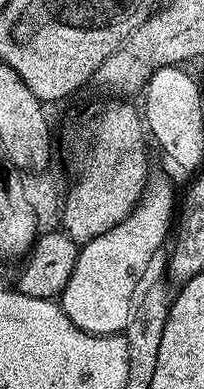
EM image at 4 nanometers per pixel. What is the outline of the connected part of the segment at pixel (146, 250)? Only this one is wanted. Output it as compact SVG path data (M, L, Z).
M151 174L146 181L146 187L142 190L141 197L138 198L138 204L132 209L132 213L124 221L120 221L120 225L116 225L112 229L108 229L108 233L100 233L100 237L92 237L92 241L81 244L78 248L78 256L76 257L76 267L72 269L72 275L68 277L68 283L64 285L62 294L60 296L60 305L64 309L64 313L68 317L68 321L72 321L72 325L76 325L80 329L84 329L84 333L92 333L93 335L120 335L123 334L128 320L128 309L132 305L132 291L134 282L137 281L138 276L149 267L154 258L153 255L157 253L162 247L162 242L168 239L172 231L172 224L176 219L176 197L174 201L174 187L162 175Z

